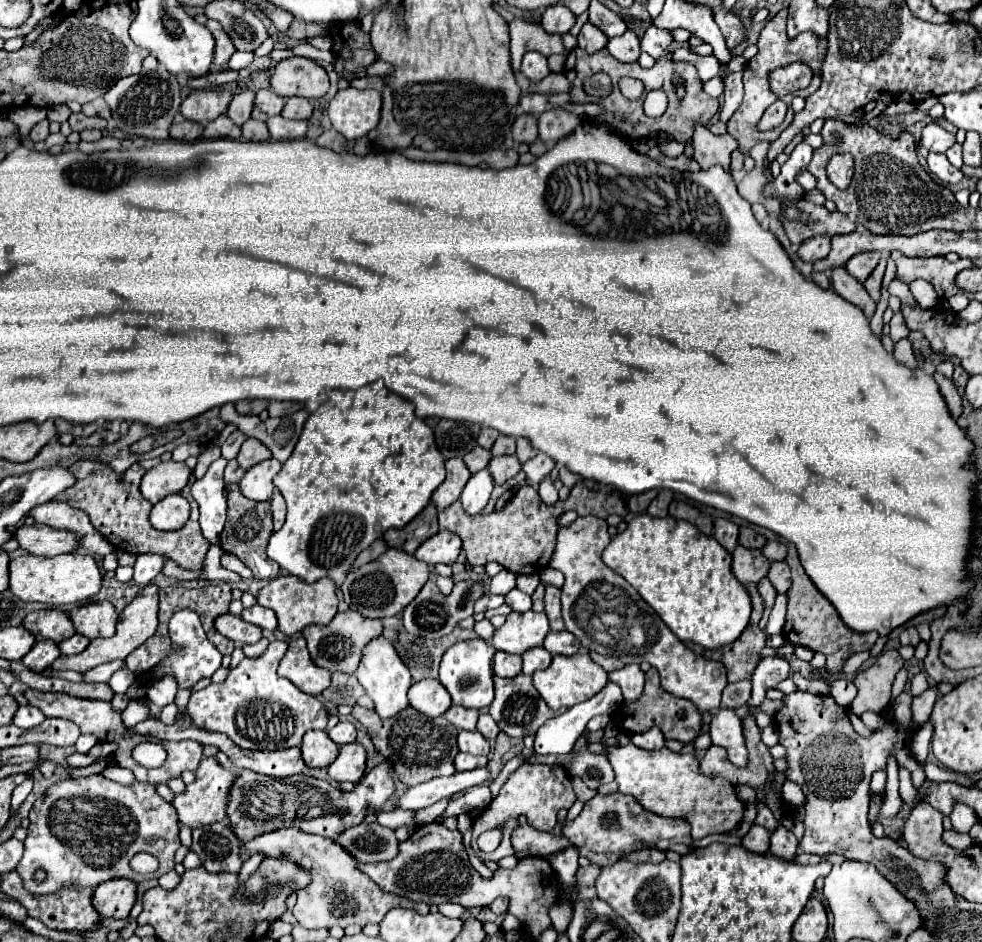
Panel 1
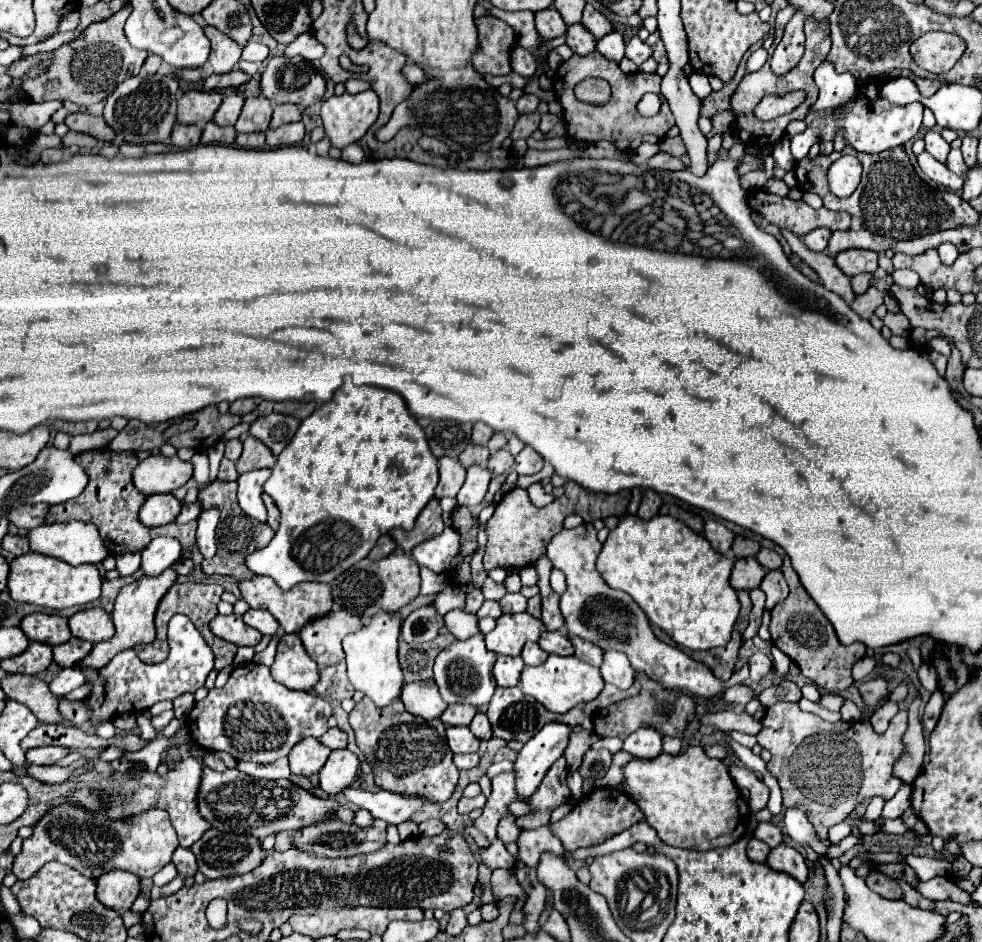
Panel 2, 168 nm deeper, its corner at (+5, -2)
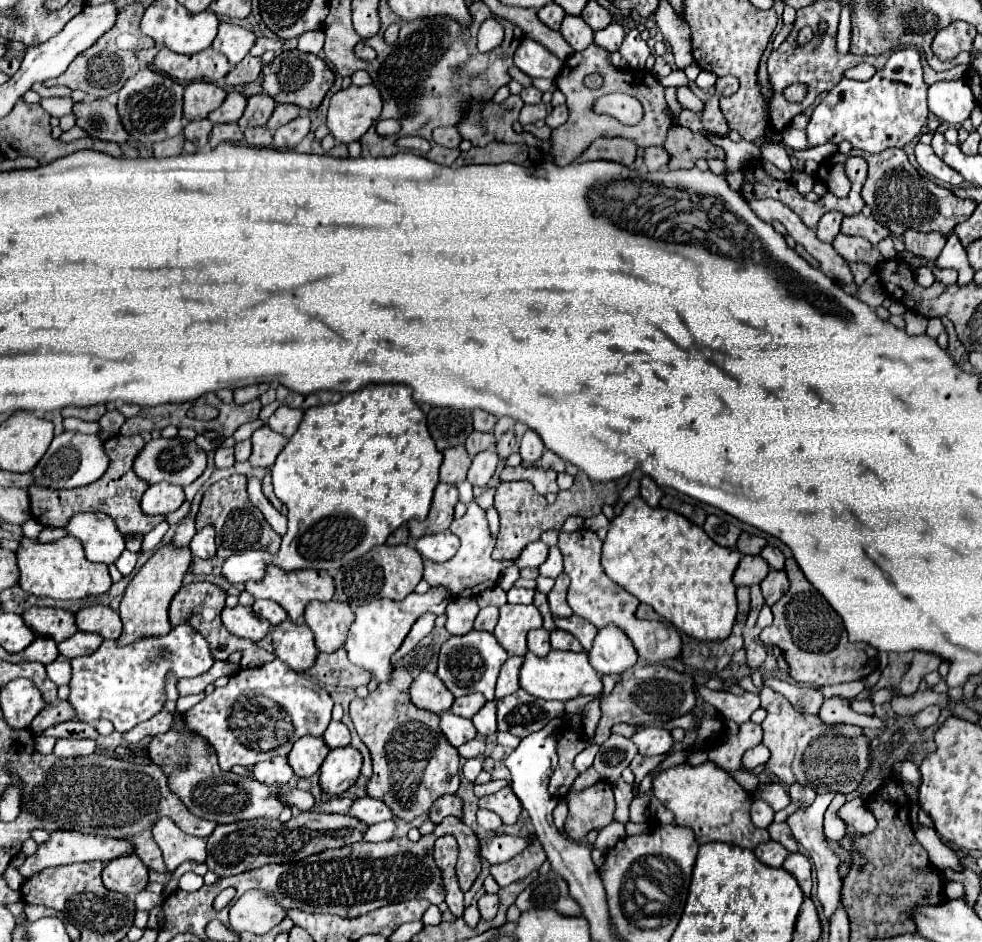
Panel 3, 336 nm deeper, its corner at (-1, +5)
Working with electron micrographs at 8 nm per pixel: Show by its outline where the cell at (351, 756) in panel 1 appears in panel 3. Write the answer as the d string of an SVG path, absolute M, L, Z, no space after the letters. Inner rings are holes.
M351 745L331 749L319 771L321 789L329 795L339 795L347 791L351 785L355 785L361 771L361 763L361 753Z

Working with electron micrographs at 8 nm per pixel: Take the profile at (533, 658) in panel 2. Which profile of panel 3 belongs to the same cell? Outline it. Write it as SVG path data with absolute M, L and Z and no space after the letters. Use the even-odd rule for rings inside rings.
M543 627L541 629L533 629L529 635L527 635L527 645L529 645L529 651L535 653L537 657L543 657L551 651L551 645L549 645L549 631L545 631Z

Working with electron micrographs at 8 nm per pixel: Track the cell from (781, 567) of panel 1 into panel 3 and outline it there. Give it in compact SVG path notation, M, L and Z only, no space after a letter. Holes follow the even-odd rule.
M769 571L769 575L761 583L761 591L767 605L773 605L789 591L789 577L785 571Z

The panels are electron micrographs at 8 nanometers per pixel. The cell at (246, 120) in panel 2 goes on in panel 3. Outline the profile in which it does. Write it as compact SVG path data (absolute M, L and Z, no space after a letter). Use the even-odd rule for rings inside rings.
M265 93L251 95L247 99L247 109L245 109L243 117L239 119L239 127L245 129L247 125L251 125L251 127L267 125L273 109L275 109L275 101L269 95L265 95Z

